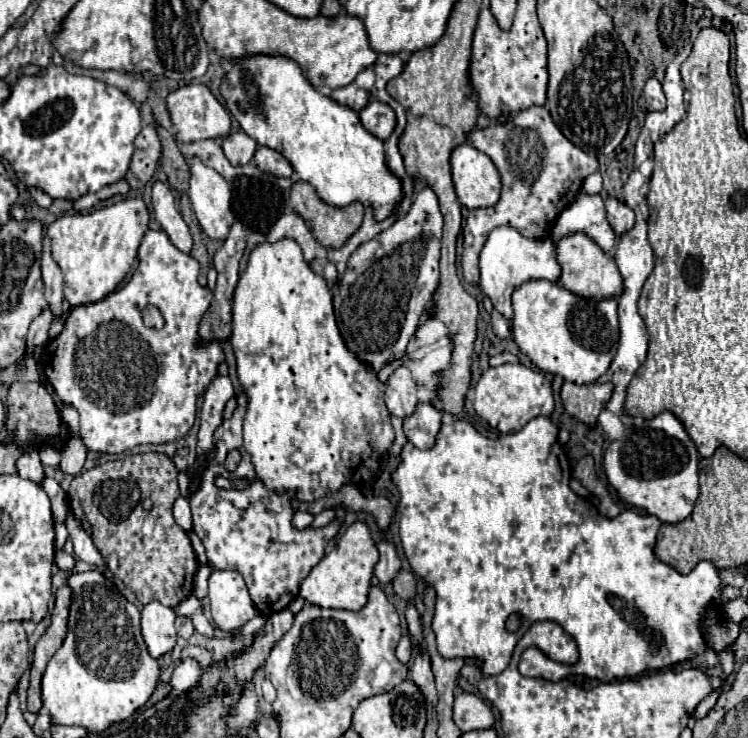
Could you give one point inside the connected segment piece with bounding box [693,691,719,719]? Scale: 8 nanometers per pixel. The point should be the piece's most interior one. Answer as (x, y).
(706, 705)

